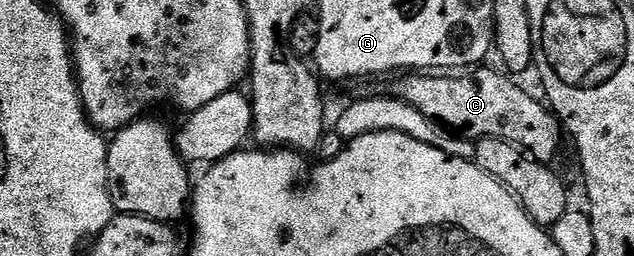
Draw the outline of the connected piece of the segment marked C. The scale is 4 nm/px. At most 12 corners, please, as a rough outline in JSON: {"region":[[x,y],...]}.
{"region":[[404,74],[394,95],[551,165],[562,125],[511,75]]}

